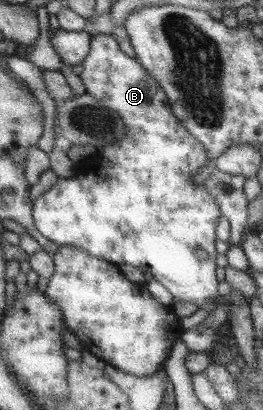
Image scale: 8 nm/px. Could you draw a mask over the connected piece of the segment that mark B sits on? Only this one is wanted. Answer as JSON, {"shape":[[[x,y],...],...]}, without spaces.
{"shape":[[[113,35],[91,37],[89,51],[81,65],[82,71],[77,75],[84,85],[84,91],[101,106],[116,113],[126,130],[113,144],[96,148],[97,153],[92,157],[96,168],[90,186],[86,186],[85,181],[82,181],[82,188],[78,184],[66,188],[56,184],[58,194],[48,194],[46,190],[35,198],[31,215],[36,230],[58,246],[82,248],[90,256],[117,266],[130,264],[142,272],[148,272],[170,292],[173,302],[190,302],[198,308],[207,307],[218,295],[214,272],[217,254],[215,228],[221,212],[208,191],[191,179],[194,172],[196,174],[207,165],[207,150],[174,116],[162,87],[135,58],[120,51]]]}

